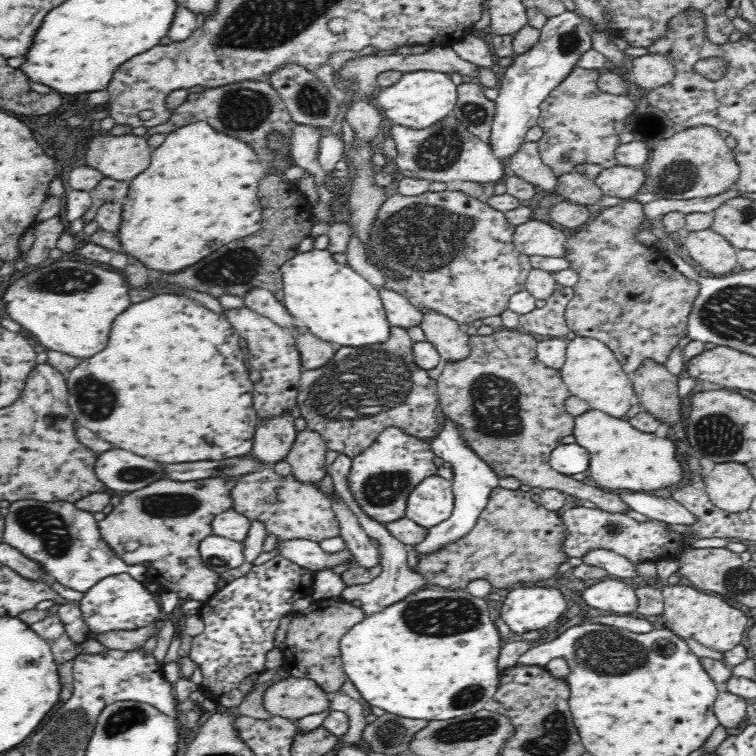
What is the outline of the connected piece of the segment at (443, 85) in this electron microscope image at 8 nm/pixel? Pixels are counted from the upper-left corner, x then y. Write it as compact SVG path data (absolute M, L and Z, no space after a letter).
M418 70L404 73L396 84L383 87L375 97L378 106L384 110L384 116L390 119L392 125L420 130L448 118L453 113L457 103L457 85L448 77L447 73Z

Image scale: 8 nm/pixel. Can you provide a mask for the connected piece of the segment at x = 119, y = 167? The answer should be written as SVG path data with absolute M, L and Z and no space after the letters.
M110 132L93 133L88 138L86 164L104 176L130 182L148 168L152 148L146 139L132 133L112 136Z

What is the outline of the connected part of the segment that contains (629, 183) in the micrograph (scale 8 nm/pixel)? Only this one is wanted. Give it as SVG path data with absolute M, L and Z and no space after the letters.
M616 165L603 169L595 178L595 183L606 196L630 199L644 186L644 167Z

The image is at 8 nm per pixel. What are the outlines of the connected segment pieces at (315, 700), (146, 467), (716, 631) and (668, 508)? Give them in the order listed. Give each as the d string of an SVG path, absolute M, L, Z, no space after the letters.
M294 676L272 684L263 692L264 708L272 716L300 719L329 710L330 694L317 682Z
M108 450L100 454L96 474L108 488L118 492L134 492L166 476L164 464L128 450Z
M683 583L661 588L664 599L663 615L665 628L683 639L694 638L700 644L716 650L728 652L742 642L744 630L748 626L748 612L735 604L730 604L721 596L699 591L690 584Z
M632 492L619 496L629 509L636 510L652 520L659 520L668 524L691 525L696 517L682 503L674 499L650 496L646 492Z

